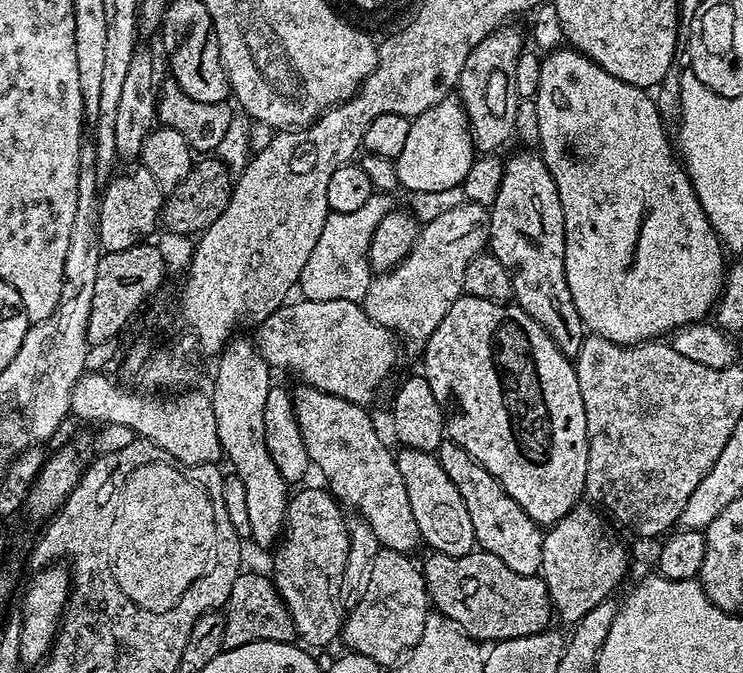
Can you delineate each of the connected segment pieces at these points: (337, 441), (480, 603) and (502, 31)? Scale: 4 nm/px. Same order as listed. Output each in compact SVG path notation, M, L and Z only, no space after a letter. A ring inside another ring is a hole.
M301 383L296 387L300 388L291 389L292 405L311 467L315 471L317 468L328 479L327 487L337 500L349 509L352 507L357 512L355 515L369 524L381 548L415 553L422 541L418 522L414 522L414 510L410 510L410 498L406 498L406 482L402 482L402 474L398 474L393 449L388 449L383 438L376 433L368 417L369 409L311 388L309 384Z
M474 550L465 556L447 556L432 552L422 560L428 599L440 615L453 620L463 632L477 642L499 642L539 636L554 620L552 598L544 577L518 574L494 558L494 554Z
M512 27L497 28L489 36L482 38L482 42L478 42L474 50L470 50L466 58L466 66L462 66L458 99L464 106L464 113L468 116L468 127L472 130L472 142L477 153L492 152L495 148L502 147L511 138L512 131L516 128L516 111L522 107L514 90L514 68L518 66L521 54L526 51L526 44L524 44L523 34Z

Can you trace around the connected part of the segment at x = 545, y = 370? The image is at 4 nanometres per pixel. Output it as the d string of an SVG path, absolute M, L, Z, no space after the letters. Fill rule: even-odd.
M461 294L454 302L454 306L450 306L450 310L446 310L446 318L442 318L442 322L438 322L438 330L434 330L434 334L430 334L427 344L424 346L422 359L424 359L422 374L430 382L430 390L434 390L434 398L438 398L444 411L447 439L462 446L462 450L466 450L466 454L470 454L470 458L479 462L502 485L506 494L510 494L510 498L514 498L514 502L518 502L518 506L522 506L522 510L526 510L526 514L530 514L532 521L541 526L557 524L562 517L570 514L572 508L581 503L582 497L585 495L588 431L586 430L586 406L582 402L582 390L578 390L576 365L569 357L562 354L562 350L558 350L558 346L554 346L550 334L546 334L546 330L542 330L542 326L538 326L538 322L534 322L534 318L530 318L530 314L523 312L514 302L495 304L486 298Z

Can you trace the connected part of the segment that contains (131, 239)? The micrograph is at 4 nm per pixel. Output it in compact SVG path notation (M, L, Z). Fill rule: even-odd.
M136 166L133 172L128 172L125 176L113 175L103 185L98 196L94 236L99 243L101 253L130 250L130 246L145 243L151 237L148 235L155 230L156 224L158 228L161 223L165 199L166 193L163 188L158 186L158 182L154 182L154 174L150 174L150 170L146 170L142 166Z

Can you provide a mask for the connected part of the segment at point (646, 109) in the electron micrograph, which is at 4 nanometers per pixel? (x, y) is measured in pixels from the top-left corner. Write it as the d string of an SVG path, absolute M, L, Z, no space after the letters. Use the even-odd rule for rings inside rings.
M561 46L549 51L541 59L542 78L538 78L538 90L534 97L536 104L536 132L540 135L540 148L546 166L558 186L558 198L562 202L564 215L564 237L566 238L566 282L570 286L570 298L574 298L574 306L578 306L578 314L582 318L585 329L591 335L601 336L615 344L638 344L652 342L664 338L673 330L686 324L694 324L705 319L704 316L715 309L721 292L724 291L726 275L725 253L722 251L720 237L712 229L712 223L702 210L702 202L692 185L692 179L677 153L674 144L668 141L668 132L664 129L664 120L651 100L649 93L638 86L630 86L630 82L622 82L622 78L614 78L614 74L606 74L602 66L598 66L590 58L577 52L571 46Z

